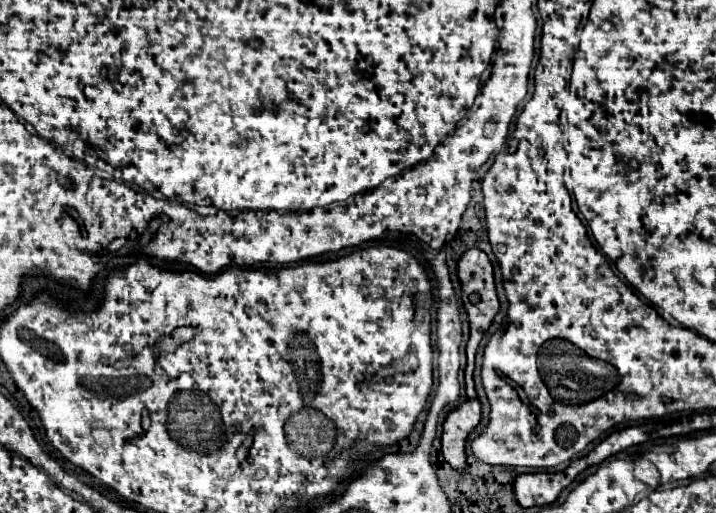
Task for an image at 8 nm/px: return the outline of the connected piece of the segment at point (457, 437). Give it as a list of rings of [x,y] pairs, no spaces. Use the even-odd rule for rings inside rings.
[[[459,405],[443,421],[441,451],[445,461],[459,469],[465,467],[465,439],[473,427],[481,421],[481,405]]]

